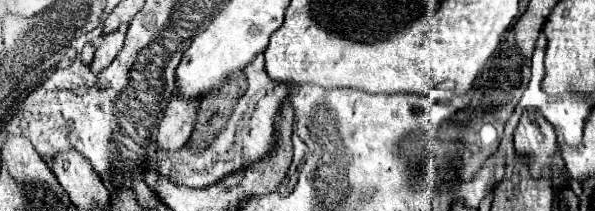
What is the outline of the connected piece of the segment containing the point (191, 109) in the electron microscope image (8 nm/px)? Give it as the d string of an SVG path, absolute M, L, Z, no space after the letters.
M174 94L158 126L158 146L166 148L168 152L182 148L186 140L190 140L198 116L196 112L198 112L198 100L182 100L182 96Z

